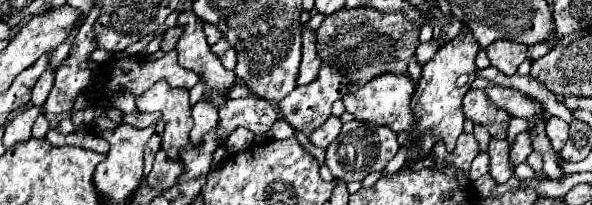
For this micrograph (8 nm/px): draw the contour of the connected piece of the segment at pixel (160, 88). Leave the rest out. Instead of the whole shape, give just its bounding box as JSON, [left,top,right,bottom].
[137,81,193,159]

